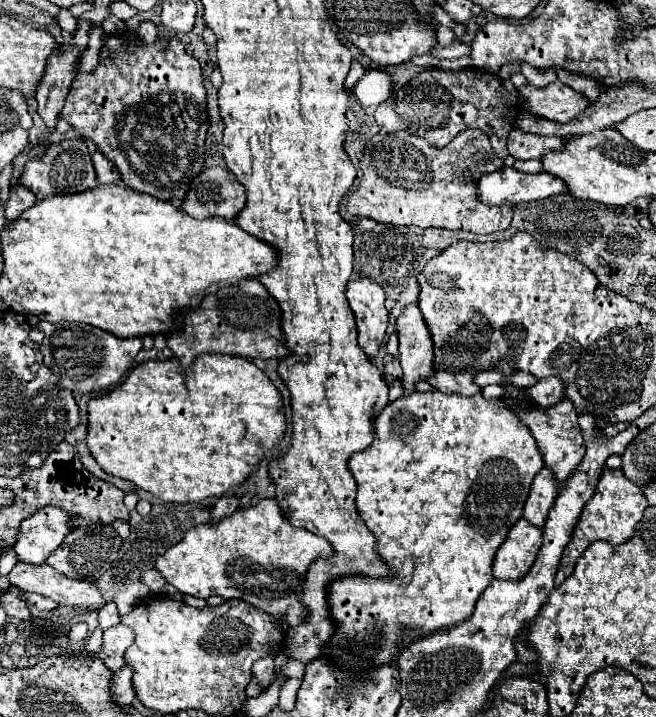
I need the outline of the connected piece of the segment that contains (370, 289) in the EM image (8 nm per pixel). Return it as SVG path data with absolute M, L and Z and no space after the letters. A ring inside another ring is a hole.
M358 278L348 282L346 298L356 318L358 346L368 358L376 358L388 328L388 312L384 308L386 294L374 280Z

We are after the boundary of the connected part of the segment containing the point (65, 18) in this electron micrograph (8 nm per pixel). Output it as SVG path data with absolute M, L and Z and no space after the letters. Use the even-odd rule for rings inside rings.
M60 8L60 12L58 12L58 26L64 32L70 32L70 30L74 30L74 22L76 22L76 18L70 14L70 10Z

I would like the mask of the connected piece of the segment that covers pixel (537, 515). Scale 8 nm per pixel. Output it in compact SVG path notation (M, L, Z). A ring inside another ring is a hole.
M542 468L530 486L530 494L524 506L524 518L530 524L542 528L546 522L546 514L554 504L556 492L558 492L558 480L554 480L554 474L548 468Z

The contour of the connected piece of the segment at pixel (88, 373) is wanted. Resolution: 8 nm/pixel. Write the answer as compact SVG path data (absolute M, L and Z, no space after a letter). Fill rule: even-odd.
M40 320L36 328L44 332L44 340L40 344L44 364L58 376L62 388L82 394L94 394L96 390L104 390L110 384L118 384L142 348L142 338L124 340L94 326L66 322L50 324L46 320Z

